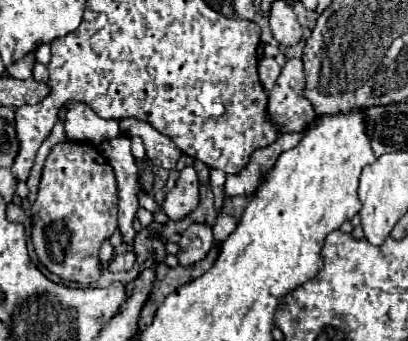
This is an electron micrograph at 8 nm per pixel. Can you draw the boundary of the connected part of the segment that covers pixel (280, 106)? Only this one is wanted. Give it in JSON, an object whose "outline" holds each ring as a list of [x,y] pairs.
{"outline":[[[293,58],[281,70],[273,90],[269,92],[267,114],[281,134],[305,132],[317,118],[313,104],[305,98],[303,62]]]}

